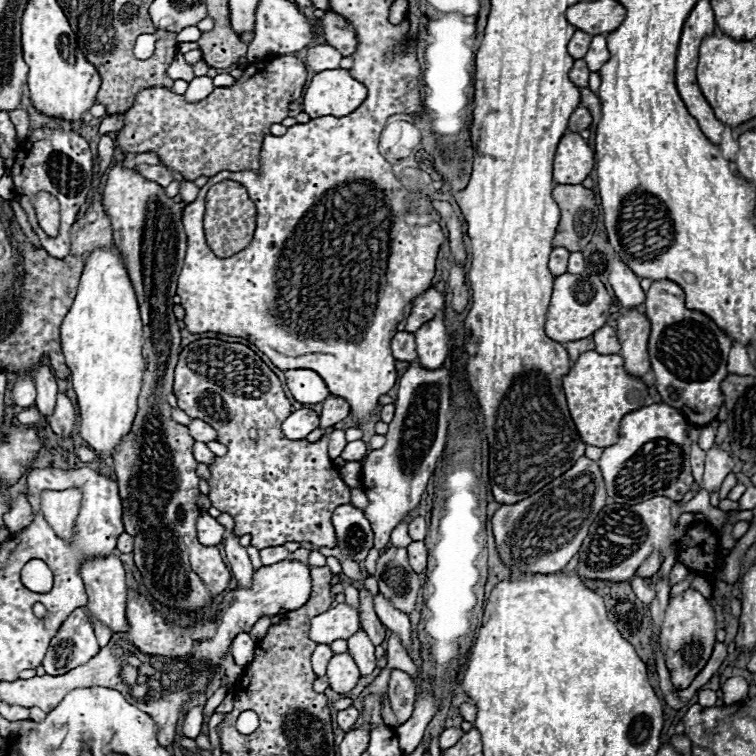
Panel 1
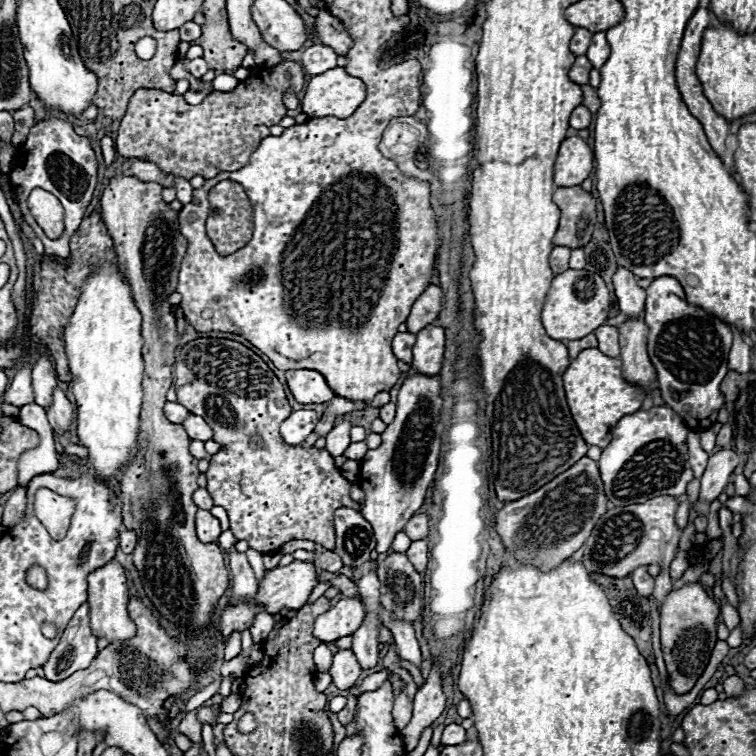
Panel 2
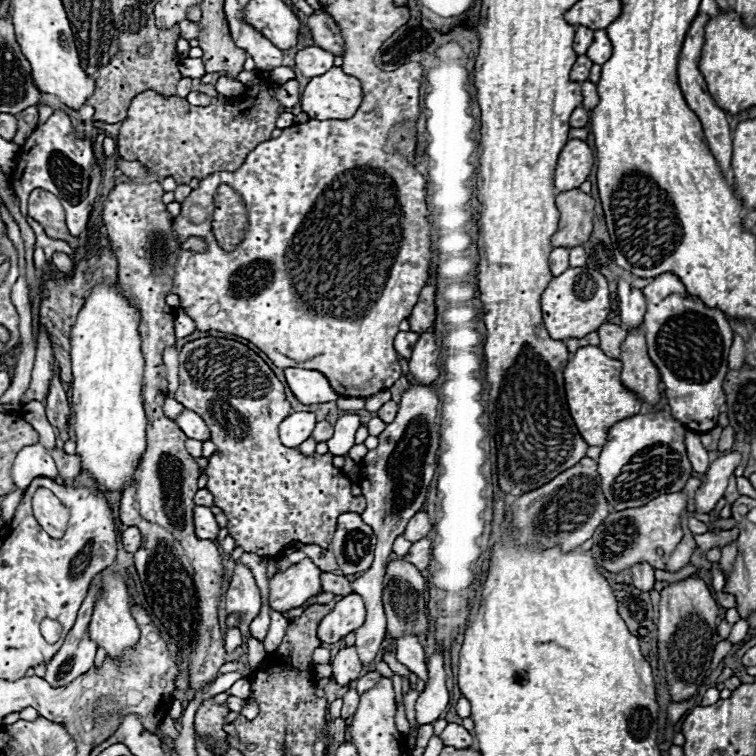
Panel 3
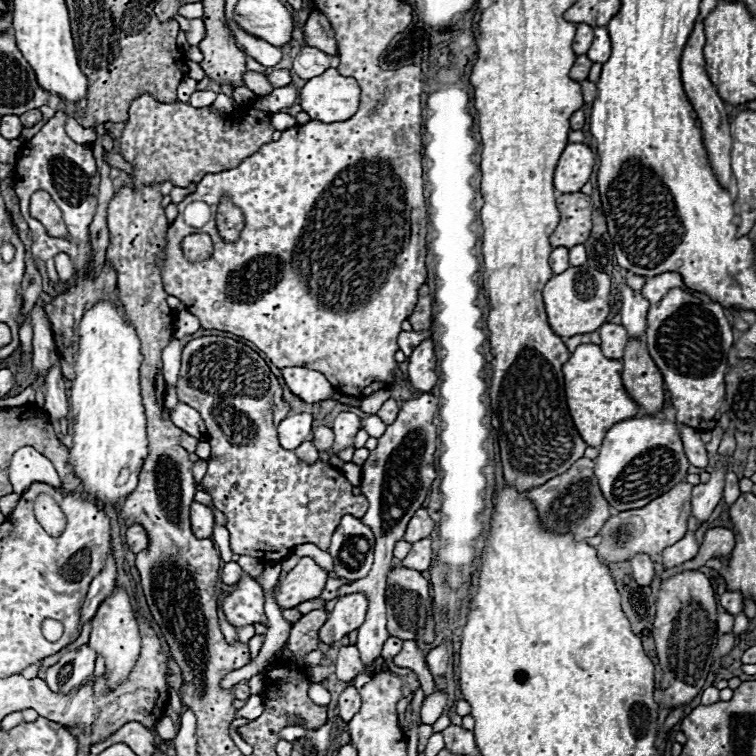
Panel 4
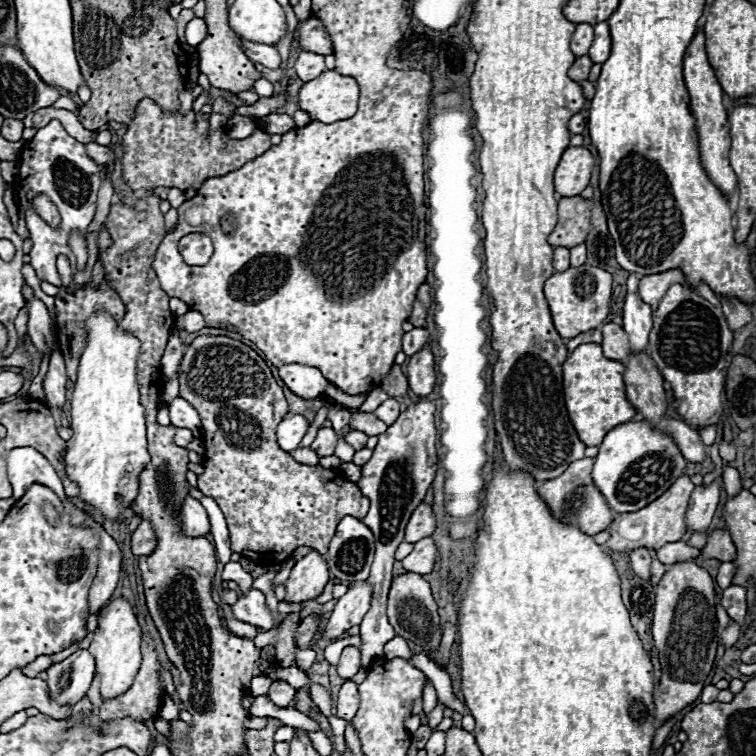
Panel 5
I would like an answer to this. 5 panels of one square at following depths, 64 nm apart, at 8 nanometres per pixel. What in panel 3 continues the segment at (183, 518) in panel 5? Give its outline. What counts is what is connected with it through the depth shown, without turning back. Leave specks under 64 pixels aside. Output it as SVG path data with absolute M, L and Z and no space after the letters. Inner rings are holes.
M206 506L194 508L194 526L196 526L196 536L202 540L214 540L218 536L218 530L220 530L212 510Z

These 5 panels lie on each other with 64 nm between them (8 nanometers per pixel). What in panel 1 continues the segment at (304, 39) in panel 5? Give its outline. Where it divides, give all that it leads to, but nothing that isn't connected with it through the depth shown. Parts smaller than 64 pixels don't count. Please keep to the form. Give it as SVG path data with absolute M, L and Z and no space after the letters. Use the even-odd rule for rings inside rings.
M326 12L320 18L320 22L322 22L322 32L326 42L334 46L342 56L350 56L356 50L358 40L356 40L354 28L342 16L334 12Z

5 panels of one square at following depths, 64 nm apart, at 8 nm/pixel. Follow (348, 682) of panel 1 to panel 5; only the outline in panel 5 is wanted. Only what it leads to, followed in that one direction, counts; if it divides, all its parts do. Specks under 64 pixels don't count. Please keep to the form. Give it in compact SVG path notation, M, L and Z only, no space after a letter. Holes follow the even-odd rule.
M346 646L342 656L340 656L340 662L338 662L338 674L348 680L360 668L362 668L362 664L360 664L360 650L356 646Z

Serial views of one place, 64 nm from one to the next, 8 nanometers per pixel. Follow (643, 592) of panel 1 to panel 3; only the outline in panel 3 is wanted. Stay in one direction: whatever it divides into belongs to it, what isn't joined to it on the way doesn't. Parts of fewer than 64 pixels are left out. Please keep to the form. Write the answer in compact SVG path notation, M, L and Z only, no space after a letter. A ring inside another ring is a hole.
M648 562L634 564L630 570L632 570L632 580L634 580L636 588L642 588L644 592L652 590L652 586L654 586L656 580L654 580L654 568Z

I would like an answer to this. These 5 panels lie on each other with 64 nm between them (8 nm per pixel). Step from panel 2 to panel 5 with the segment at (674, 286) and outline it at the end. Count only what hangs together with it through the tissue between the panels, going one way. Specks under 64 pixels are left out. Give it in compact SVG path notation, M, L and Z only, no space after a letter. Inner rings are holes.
M674 268L674 270L666 270L666 272L660 272L660 274L650 274L650 276L642 276L640 278L640 288L638 288L638 294L640 294L640 298L644 300L644 302L648 302L650 306L656 306L656 302L660 302L659 304L662 304L662 299L660 301L660 298L662 296L666 296L666 293L664 295L664 292L666 292L666 288L670 286L670 284L674 284L674 280L682 280L682 270L678 270L678 268Z

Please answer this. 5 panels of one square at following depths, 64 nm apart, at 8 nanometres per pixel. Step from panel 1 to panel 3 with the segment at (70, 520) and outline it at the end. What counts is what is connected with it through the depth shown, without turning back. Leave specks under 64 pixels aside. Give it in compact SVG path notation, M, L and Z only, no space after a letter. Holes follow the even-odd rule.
M38 488L38 492L32 498L34 504L34 516L40 522L40 526L54 538L64 536L68 526L68 508L60 504L60 500L46 488Z

